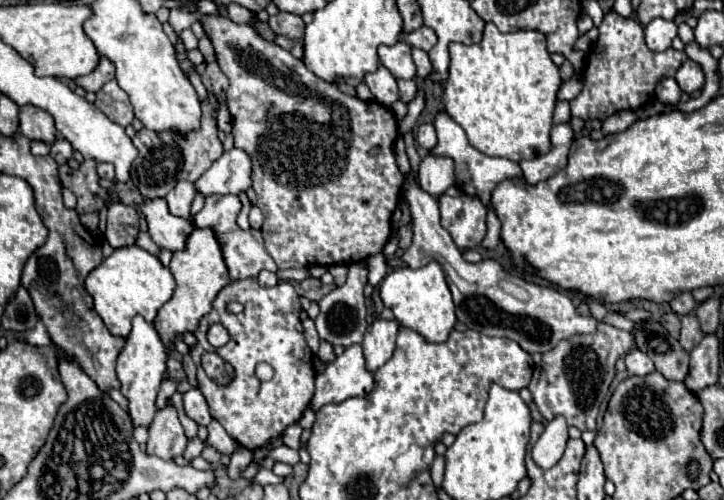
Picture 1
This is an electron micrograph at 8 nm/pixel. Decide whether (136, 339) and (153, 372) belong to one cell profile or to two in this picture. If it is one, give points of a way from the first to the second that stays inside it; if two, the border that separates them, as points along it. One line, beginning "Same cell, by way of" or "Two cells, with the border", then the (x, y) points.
Same cell, by way of (153, 368)

